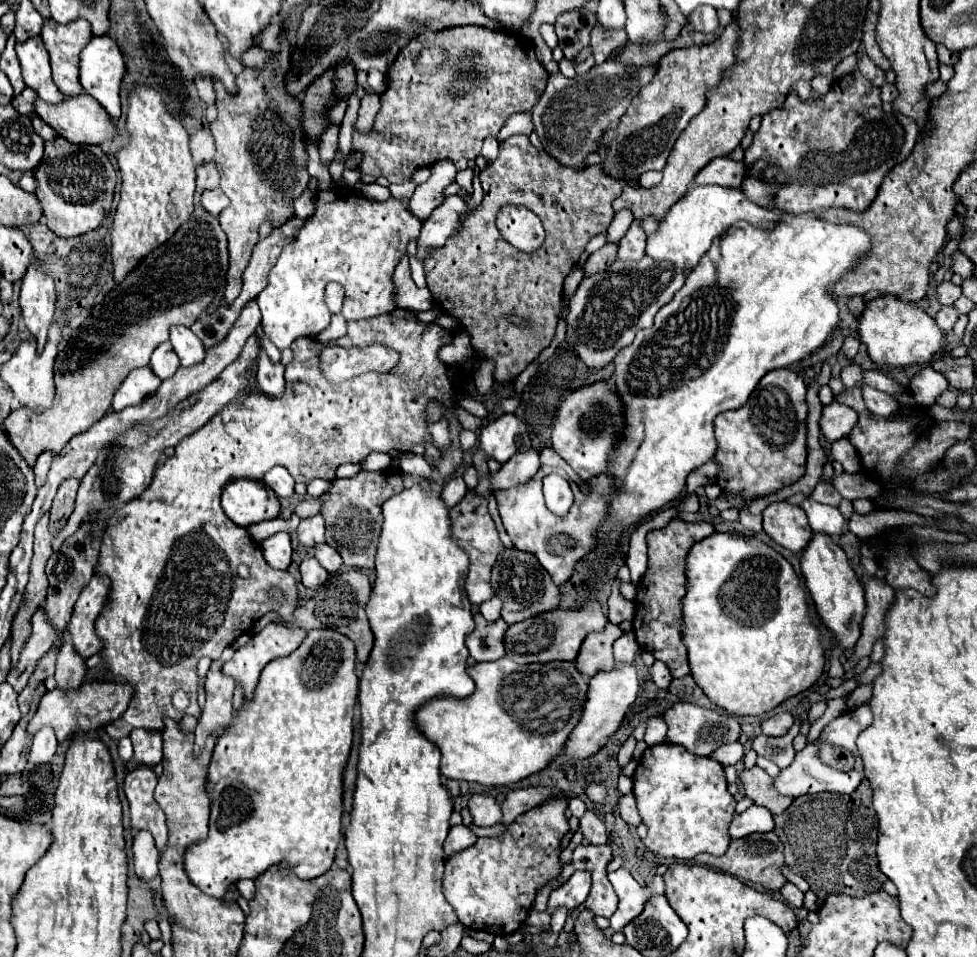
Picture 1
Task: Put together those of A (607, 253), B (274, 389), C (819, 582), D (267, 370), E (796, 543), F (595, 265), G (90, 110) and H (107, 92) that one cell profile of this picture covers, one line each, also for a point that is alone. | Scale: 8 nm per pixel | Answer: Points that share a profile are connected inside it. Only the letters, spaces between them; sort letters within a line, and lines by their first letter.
A F
B D
C
E
G
H

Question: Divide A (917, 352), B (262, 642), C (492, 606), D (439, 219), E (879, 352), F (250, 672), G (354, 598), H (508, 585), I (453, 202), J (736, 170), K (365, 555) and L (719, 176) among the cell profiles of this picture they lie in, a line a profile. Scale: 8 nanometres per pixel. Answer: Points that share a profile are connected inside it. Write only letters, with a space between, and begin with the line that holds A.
A E
B F
C
D I
G
H
J L
K

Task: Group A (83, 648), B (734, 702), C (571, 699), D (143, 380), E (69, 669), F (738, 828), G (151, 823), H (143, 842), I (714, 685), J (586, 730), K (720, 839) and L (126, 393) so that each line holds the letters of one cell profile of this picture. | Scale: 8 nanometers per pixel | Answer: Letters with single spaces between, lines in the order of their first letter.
A
B I
C
D L
E
F
G
H
J
K

